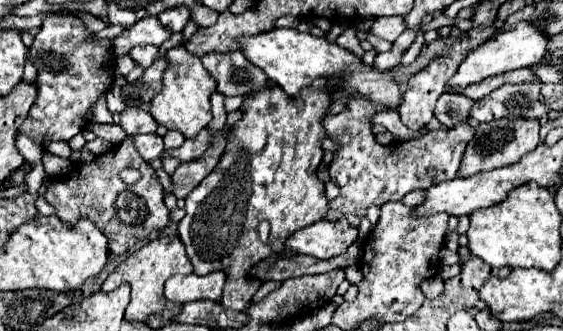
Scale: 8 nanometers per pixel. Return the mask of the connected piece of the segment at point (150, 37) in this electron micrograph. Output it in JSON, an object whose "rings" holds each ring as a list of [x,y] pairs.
{"rings":[[[144,17],[132,27],[124,29],[120,37],[114,39],[114,53],[126,55],[136,45],[156,45],[160,47],[166,39],[170,39],[170,31],[156,17]]]}

